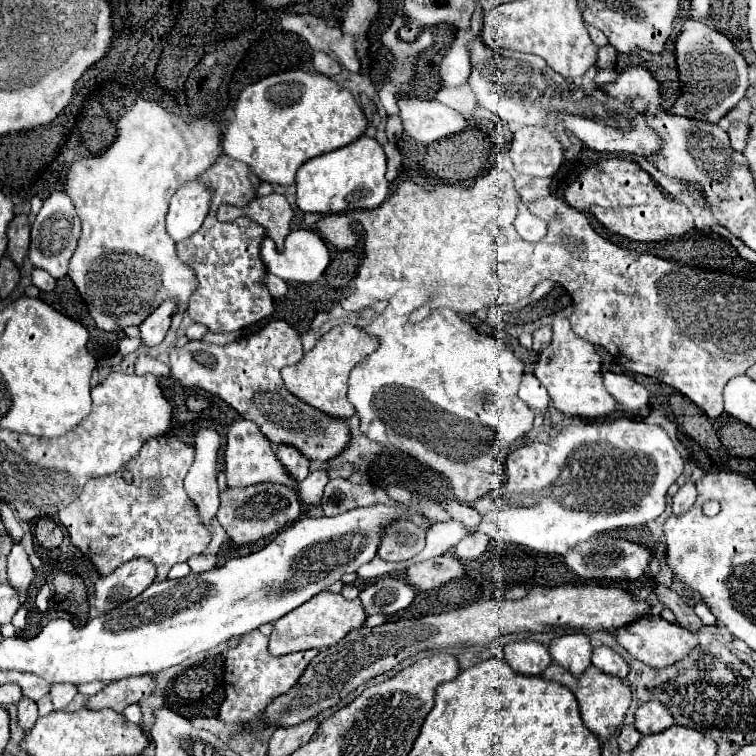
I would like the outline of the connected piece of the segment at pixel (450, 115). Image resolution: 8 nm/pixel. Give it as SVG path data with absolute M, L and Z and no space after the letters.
M400 99L398 109L404 131L420 143L438 141L442 137L460 133L466 127L466 119L440 101Z

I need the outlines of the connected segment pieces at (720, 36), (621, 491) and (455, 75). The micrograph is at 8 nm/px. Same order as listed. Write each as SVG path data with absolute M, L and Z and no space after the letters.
M686 19L682 23L674 53L680 75L680 95L676 103L666 109L666 113L718 123L724 115L728 115L728 111L738 105L748 89L748 65L744 57L736 53L732 41L724 33L694 19Z
M614 419L610 423L576 423L566 425L548 443L534 441L512 451L506 459L504 485L478 499L472 507L482 517L478 531L486 533L490 539L564 555L578 541L586 541L594 533L618 527L640 527L660 517L666 509L666 491L672 483L676 483L682 471L682 455L674 447L668 433L658 425L632 419Z
M458 29L452 47L448 49L448 53L442 59L440 65L440 75L442 75L442 83L446 87L456 87L462 85L468 75L470 75L470 45L476 39L476 35L472 33L472 29Z

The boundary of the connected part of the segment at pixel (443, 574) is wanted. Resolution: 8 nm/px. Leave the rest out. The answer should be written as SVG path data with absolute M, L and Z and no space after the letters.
M440 555L440 557L434 557L434 559L422 561L422 563L414 563L406 569L408 583L412 587L416 585L422 591L436 589L436 587L448 583L450 579L456 579L456 577L462 577L462 575L464 575L462 563L456 557L450 557L450 555Z

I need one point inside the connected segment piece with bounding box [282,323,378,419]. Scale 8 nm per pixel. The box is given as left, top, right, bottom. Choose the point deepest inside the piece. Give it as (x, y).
(321, 379)

